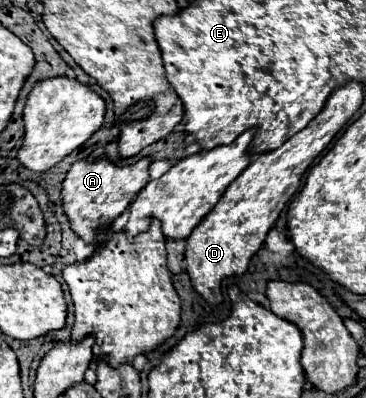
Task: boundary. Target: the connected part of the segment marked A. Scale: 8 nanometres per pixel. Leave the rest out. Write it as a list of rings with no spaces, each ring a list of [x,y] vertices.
[[[107,157],[77,159],[63,181],[63,209],[69,217],[71,229],[85,241],[97,243],[97,229],[113,223],[135,199],[135,195],[149,183],[151,157],[143,157],[133,165],[117,165]]]

